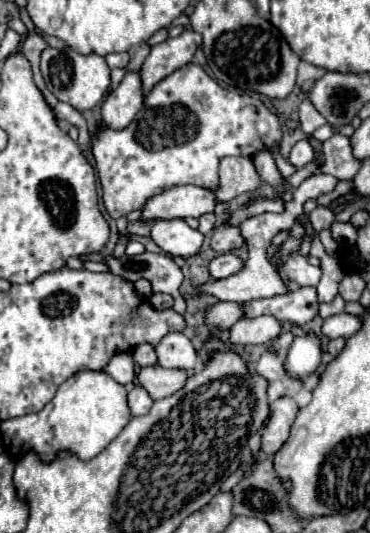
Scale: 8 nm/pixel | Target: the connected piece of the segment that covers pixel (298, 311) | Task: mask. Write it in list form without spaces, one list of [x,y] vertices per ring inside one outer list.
[[[306,285],[270,299],[248,301],[244,303],[244,307],[246,307],[246,317],[274,315],[278,321],[304,325],[318,313],[318,295],[316,287]]]

